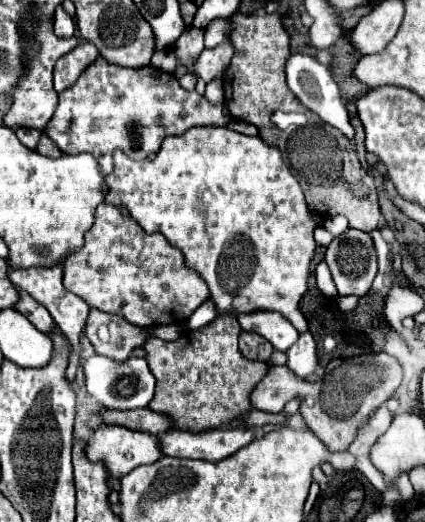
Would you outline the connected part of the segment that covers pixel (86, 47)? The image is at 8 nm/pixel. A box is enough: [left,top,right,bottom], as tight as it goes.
[53,43,99,87]

